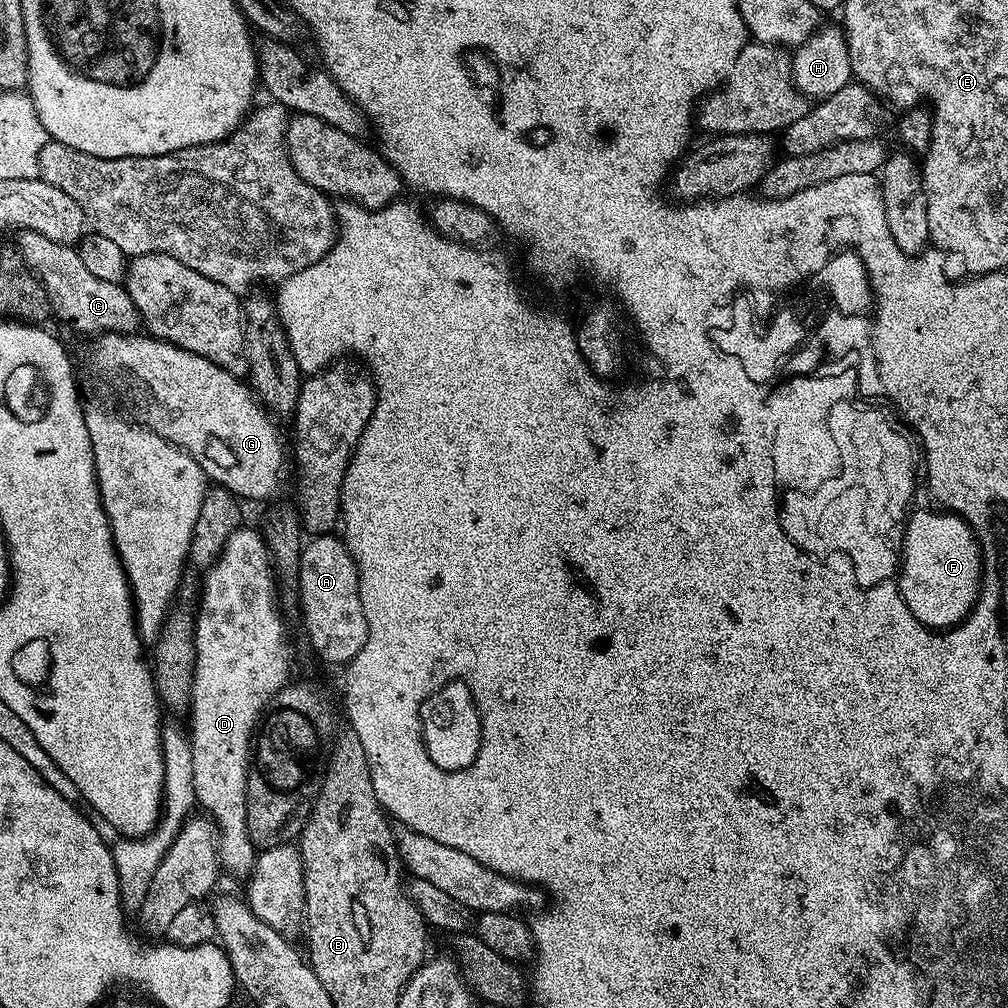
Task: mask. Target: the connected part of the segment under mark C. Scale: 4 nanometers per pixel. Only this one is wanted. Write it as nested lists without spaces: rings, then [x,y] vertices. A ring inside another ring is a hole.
[[[21,231],[14,247],[26,266],[42,282],[52,303],[55,319],[65,320],[80,332],[103,334],[105,332],[135,333],[141,327],[139,310],[134,306],[123,283],[102,281],[86,270],[77,249],[71,244],[50,242],[43,234]]]

